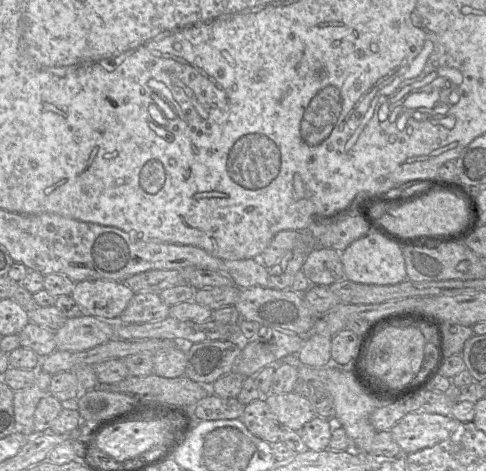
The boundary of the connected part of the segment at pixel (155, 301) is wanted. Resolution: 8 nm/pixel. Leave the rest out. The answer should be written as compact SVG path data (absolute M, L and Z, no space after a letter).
M157 292L135 293L127 307L119 316L118 322L124 324L159 321L170 315L168 306Z

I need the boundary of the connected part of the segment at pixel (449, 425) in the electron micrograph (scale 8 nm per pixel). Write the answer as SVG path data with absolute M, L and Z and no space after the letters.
M412 412L405 414L391 428L390 433L402 455L408 455L448 439L459 427L459 423L451 416Z

